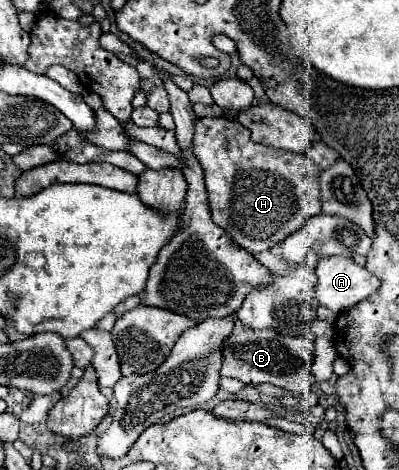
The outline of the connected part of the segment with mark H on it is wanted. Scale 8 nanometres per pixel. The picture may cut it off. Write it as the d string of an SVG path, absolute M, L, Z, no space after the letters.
M198 118L194 134L194 154L206 176L206 190L210 200L212 218L234 244L258 254L280 244L286 236L294 234L310 216L322 214L320 208L320 170L310 162L306 154L292 154L276 150L264 144L256 144L250 138L250 130L234 118Z

